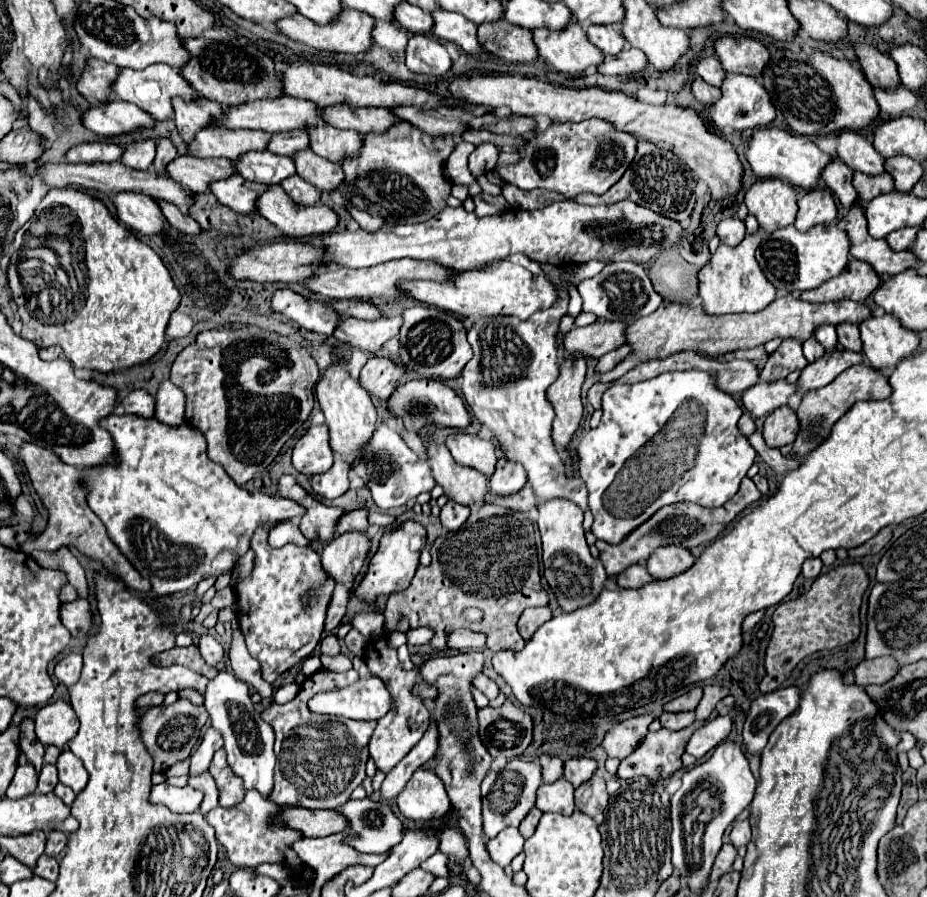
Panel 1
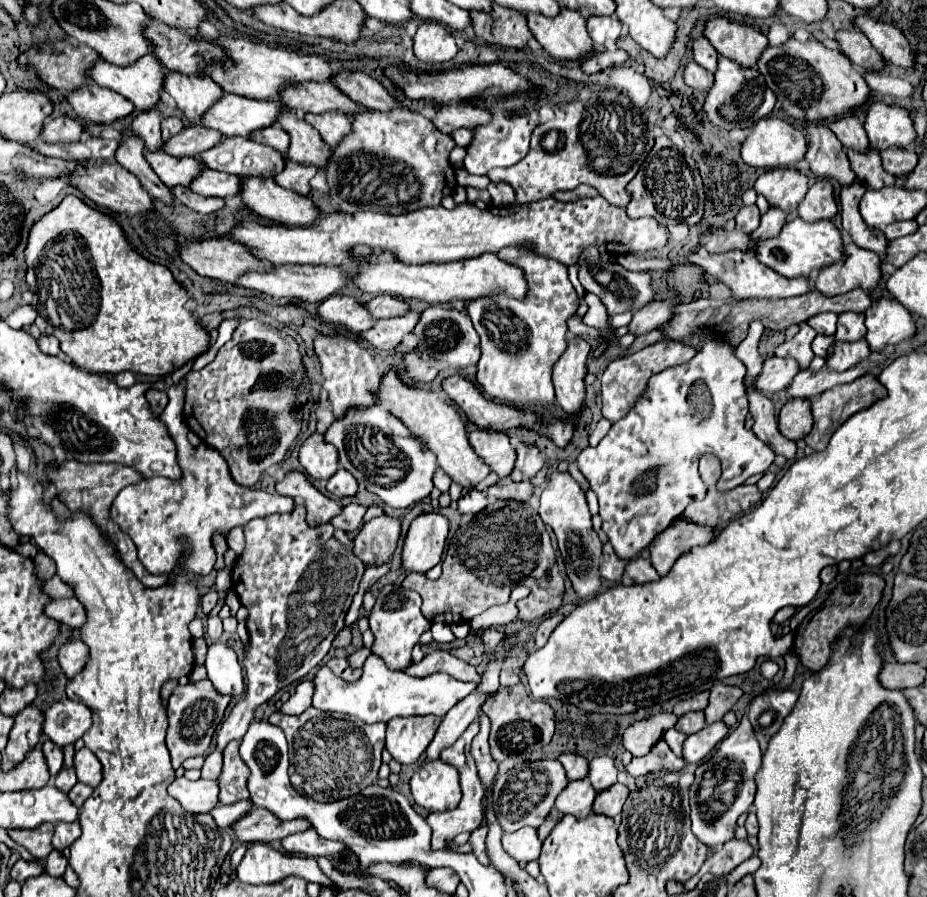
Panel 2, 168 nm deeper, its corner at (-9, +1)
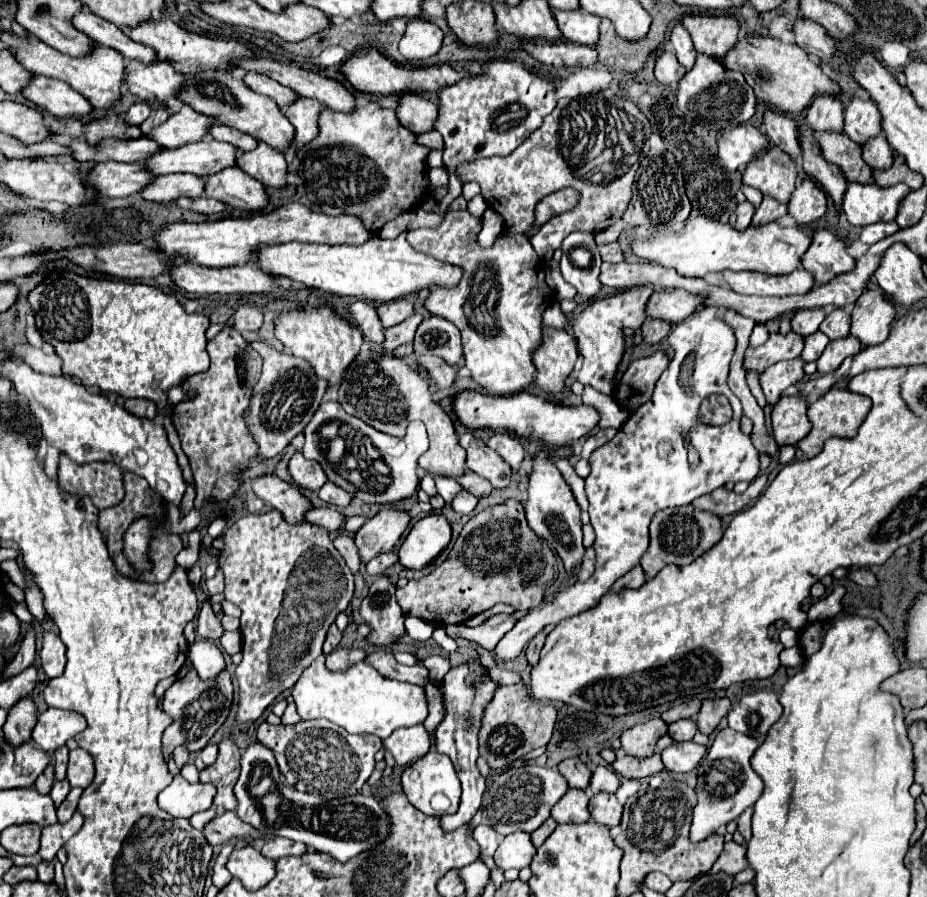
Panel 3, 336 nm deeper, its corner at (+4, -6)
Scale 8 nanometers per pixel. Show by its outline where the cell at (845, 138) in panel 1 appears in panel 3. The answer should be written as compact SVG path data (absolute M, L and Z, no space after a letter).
M816 95L806 111L806 123L816 131L842 131L844 105L838 95Z

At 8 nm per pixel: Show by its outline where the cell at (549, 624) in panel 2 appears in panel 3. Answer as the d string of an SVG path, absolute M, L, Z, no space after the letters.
M544 627L544 631L540 631L540 635L536 635L536 639L532 639L532 643L528 643L526 647L526 659L530 665L536 665L538 659L540 659L540 651L544 647L544 641L548 637L548 633L552 631L554 627Z

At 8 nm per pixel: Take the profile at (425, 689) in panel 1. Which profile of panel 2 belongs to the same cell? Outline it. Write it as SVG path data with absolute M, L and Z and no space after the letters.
M371 654L363 664L363 676L357 682L345 682L335 676L327 666L319 668L313 678L315 696L313 706L325 712L341 712L355 716L367 724L389 722L395 716L417 716L417 714L433 714L443 718L459 700L477 690L475 682L461 682L449 674L433 674L425 678L413 678L405 672L395 672L385 668L385 662Z

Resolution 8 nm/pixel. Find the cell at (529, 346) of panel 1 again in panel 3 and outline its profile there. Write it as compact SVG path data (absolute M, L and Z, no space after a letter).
M448 211L436 229L408 231L408 243L416 251L464 271L460 283L452 289L432 285L424 307L460 329L472 379L488 393L512 395L534 381L532 351L542 335L542 313L552 303L554 293L544 281L544 265L528 237L502 231L492 247L480 247L480 229L482 217L470 211Z

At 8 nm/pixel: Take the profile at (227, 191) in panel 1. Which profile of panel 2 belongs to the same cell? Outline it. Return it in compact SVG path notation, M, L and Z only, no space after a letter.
M205 168L193 180L191 188L193 188L193 192L197 192L201 196L217 196L217 198L239 196L241 194L241 178Z

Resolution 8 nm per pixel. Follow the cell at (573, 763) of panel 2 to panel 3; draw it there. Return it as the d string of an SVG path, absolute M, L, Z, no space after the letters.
M564 759L558 769L568 779L570 787L588 789L590 779L592 779L592 771L580 759Z

